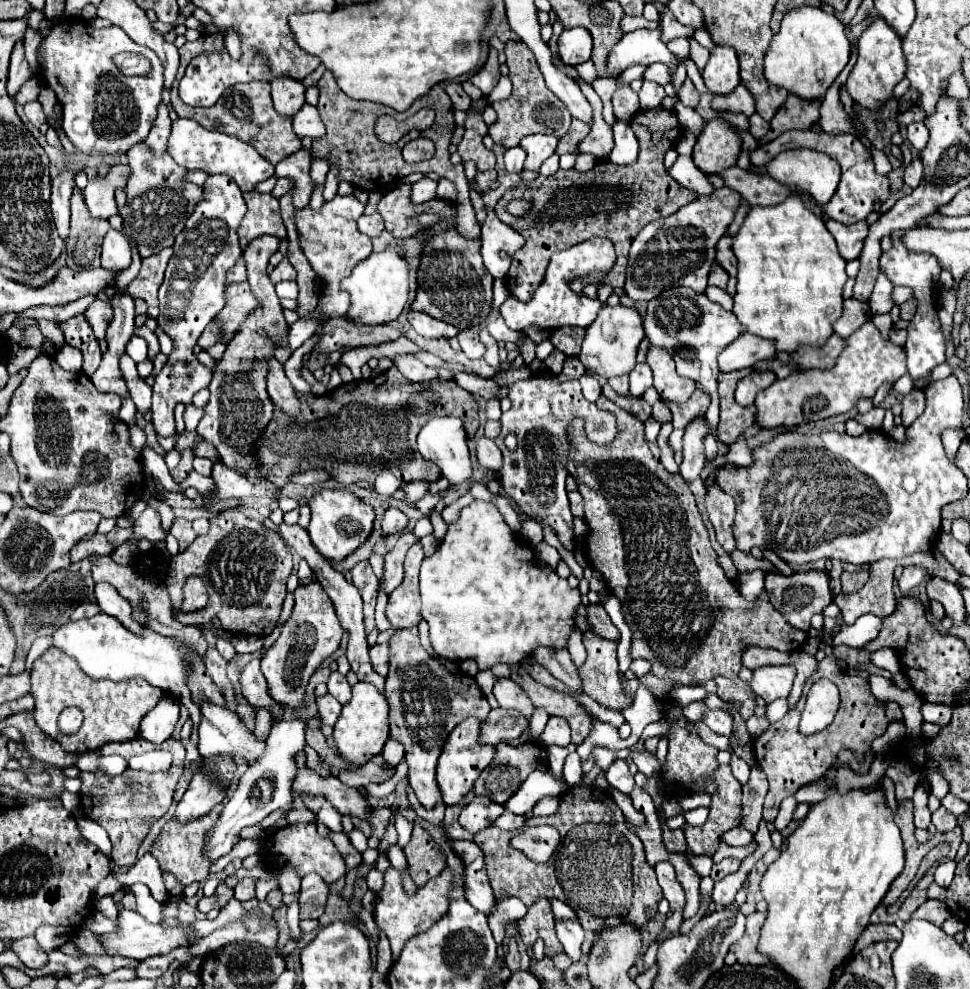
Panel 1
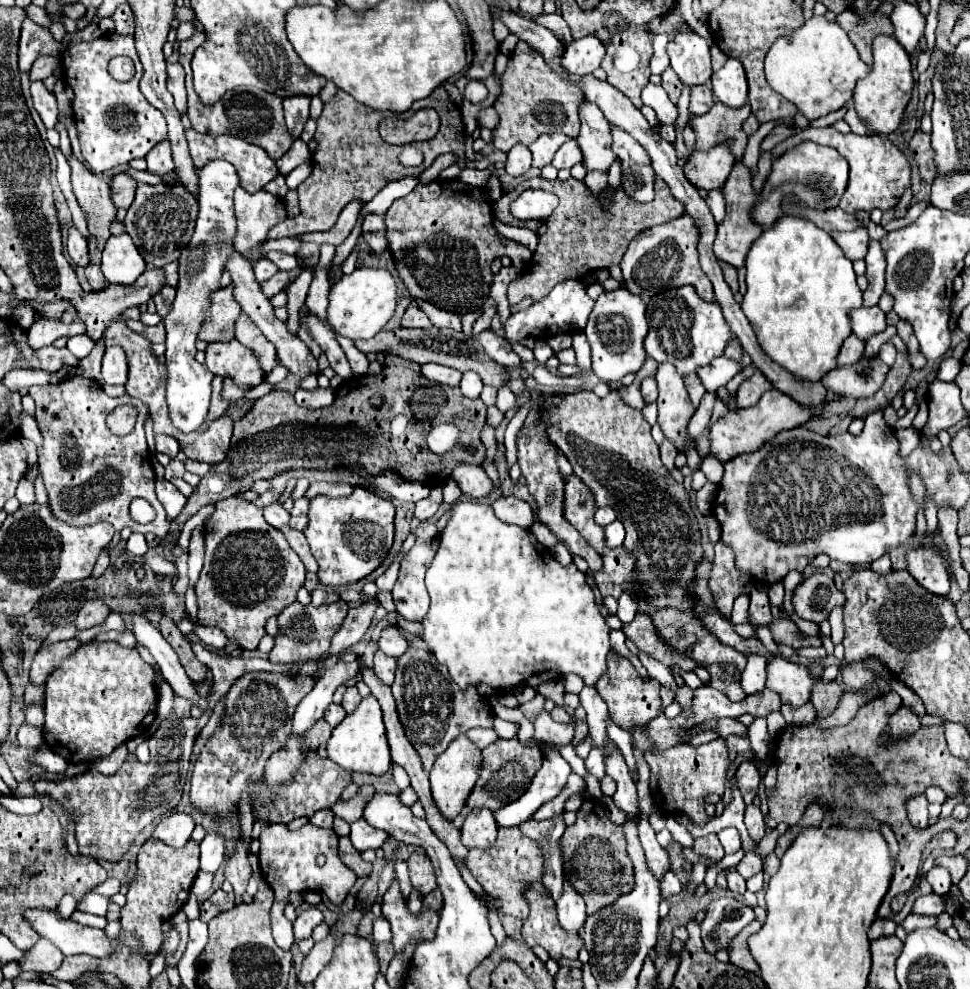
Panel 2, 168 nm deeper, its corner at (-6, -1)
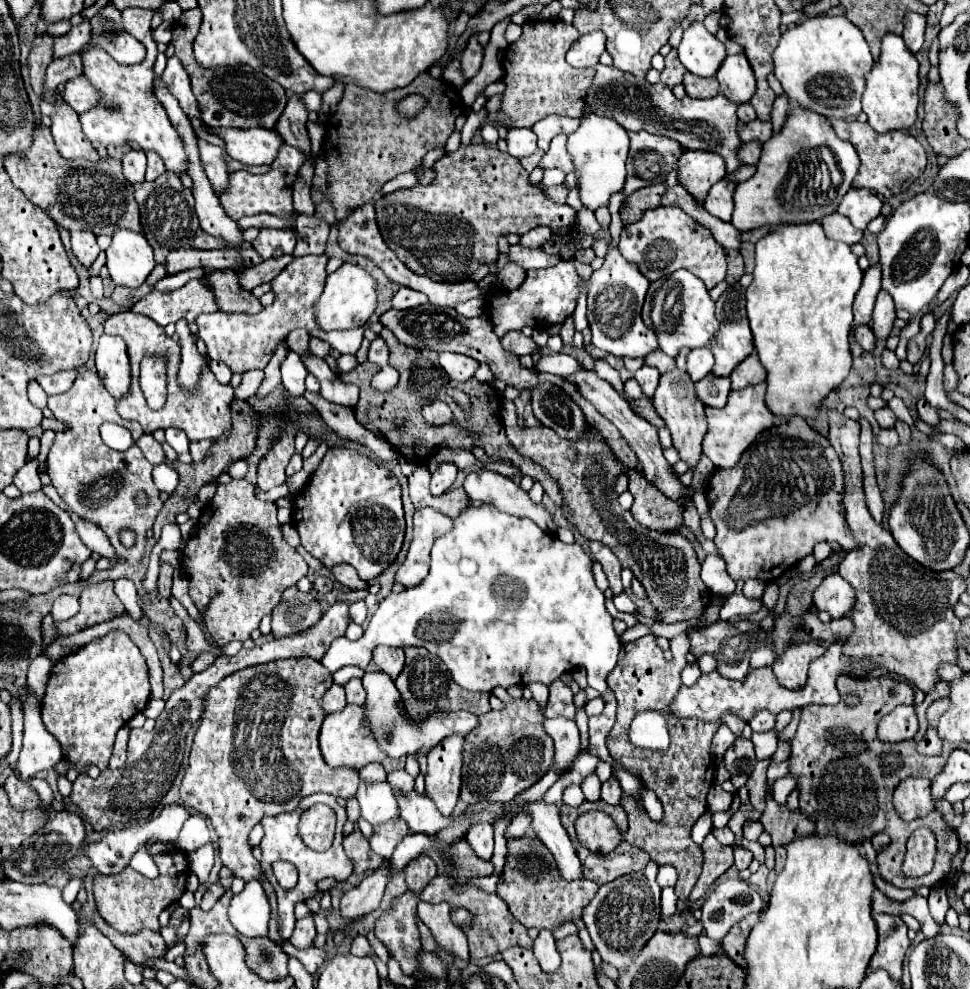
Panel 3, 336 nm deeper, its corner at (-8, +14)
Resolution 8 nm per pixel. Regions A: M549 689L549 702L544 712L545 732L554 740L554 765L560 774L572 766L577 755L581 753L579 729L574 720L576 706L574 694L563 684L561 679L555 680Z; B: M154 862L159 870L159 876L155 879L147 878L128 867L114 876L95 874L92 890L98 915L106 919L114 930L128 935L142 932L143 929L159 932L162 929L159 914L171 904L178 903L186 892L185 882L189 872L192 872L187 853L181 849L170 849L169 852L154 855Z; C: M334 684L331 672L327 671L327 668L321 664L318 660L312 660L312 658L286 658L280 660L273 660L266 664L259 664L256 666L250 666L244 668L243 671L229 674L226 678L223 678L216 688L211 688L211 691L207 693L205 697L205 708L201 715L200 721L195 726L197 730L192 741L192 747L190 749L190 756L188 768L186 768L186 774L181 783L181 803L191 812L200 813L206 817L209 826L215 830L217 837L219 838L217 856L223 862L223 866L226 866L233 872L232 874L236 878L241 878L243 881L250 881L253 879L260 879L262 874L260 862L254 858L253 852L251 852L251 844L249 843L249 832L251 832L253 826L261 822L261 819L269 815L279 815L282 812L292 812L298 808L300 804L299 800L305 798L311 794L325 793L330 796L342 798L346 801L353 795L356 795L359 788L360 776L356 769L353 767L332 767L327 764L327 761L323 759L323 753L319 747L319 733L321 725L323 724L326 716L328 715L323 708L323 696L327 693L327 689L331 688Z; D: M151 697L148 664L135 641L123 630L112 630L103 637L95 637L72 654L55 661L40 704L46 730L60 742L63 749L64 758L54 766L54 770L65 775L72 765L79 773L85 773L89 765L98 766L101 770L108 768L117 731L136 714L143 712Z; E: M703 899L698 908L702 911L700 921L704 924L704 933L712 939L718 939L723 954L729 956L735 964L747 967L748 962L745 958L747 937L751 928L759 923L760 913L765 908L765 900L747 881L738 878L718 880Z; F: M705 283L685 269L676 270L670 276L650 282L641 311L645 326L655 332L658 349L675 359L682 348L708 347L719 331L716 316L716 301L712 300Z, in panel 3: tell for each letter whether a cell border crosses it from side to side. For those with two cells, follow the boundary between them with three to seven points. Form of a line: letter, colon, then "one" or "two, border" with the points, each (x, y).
A: two, border (544, 717), (564, 715), (567, 718), (573, 719)
B: one
C: one
D: one
E: two, border (759, 913), (751, 912), (742, 917), (726, 932), (720, 941)
F: one

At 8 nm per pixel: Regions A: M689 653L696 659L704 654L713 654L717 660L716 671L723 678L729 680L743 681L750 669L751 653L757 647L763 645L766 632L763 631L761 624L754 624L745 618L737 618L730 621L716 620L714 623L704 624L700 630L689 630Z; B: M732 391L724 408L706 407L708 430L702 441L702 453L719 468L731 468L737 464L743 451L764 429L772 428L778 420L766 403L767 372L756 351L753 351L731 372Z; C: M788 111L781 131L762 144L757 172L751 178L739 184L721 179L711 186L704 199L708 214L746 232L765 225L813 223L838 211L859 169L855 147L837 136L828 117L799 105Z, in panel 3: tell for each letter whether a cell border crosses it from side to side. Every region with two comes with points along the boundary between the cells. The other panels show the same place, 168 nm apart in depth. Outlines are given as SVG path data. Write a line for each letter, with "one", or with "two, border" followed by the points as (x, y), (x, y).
A: one
B: two, border (765, 382), (748, 385), (743, 389), (732, 390)
C: two, border (736, 184), (732, 195), (733, 211), (730, 221)

